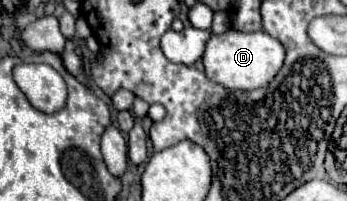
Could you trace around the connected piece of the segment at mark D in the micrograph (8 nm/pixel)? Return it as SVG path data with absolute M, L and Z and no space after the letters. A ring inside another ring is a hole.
M227 30L225 34L219 36L213 34L203 54L207 78L229 90L255 90L267 86L281 70L283 60L285 60L283 44L273 36L269 36L267 32L243 34L237 30Z

